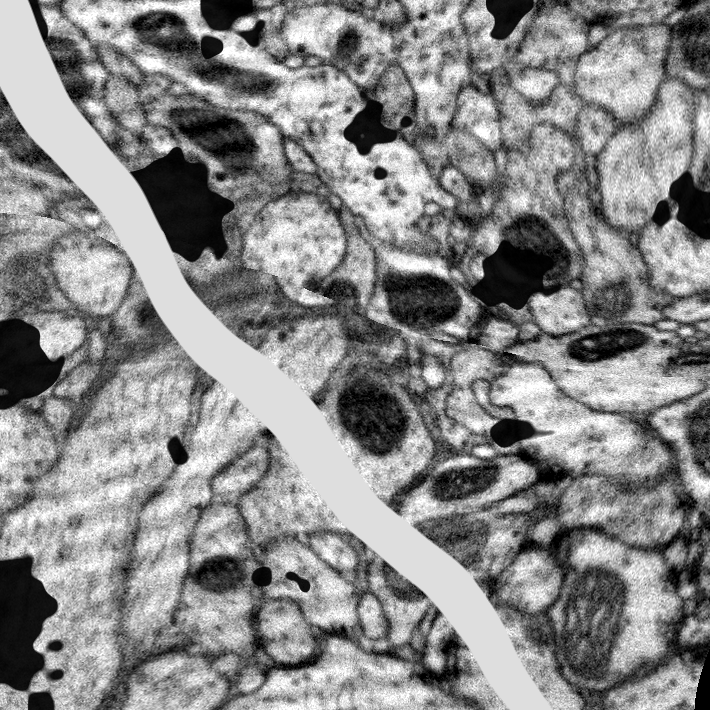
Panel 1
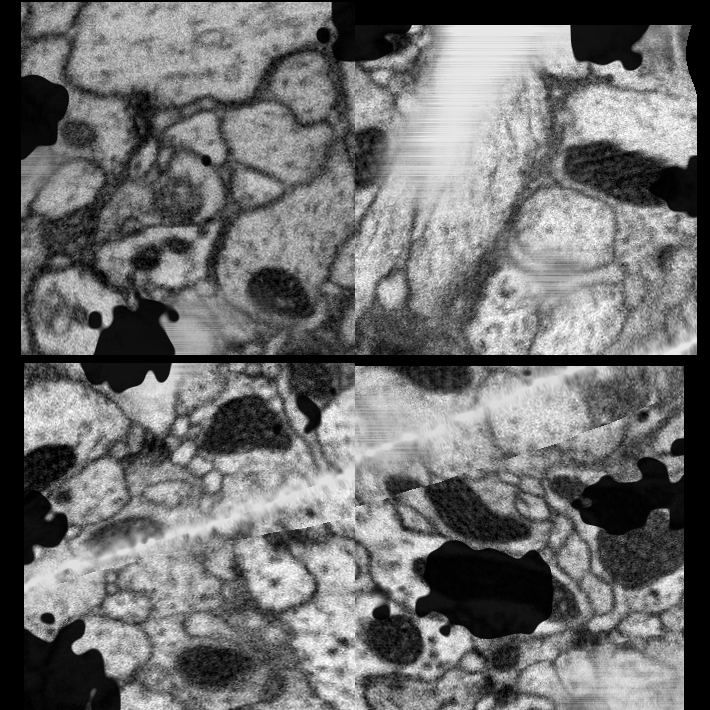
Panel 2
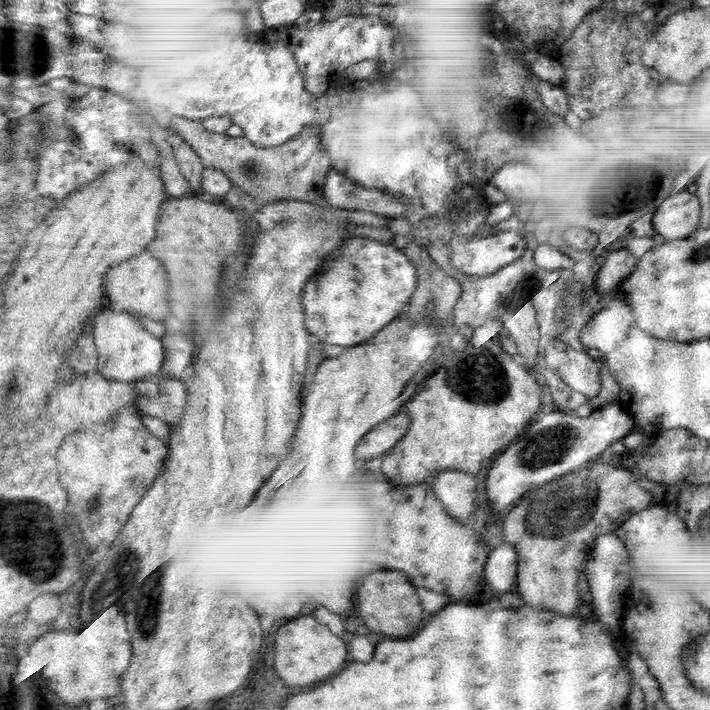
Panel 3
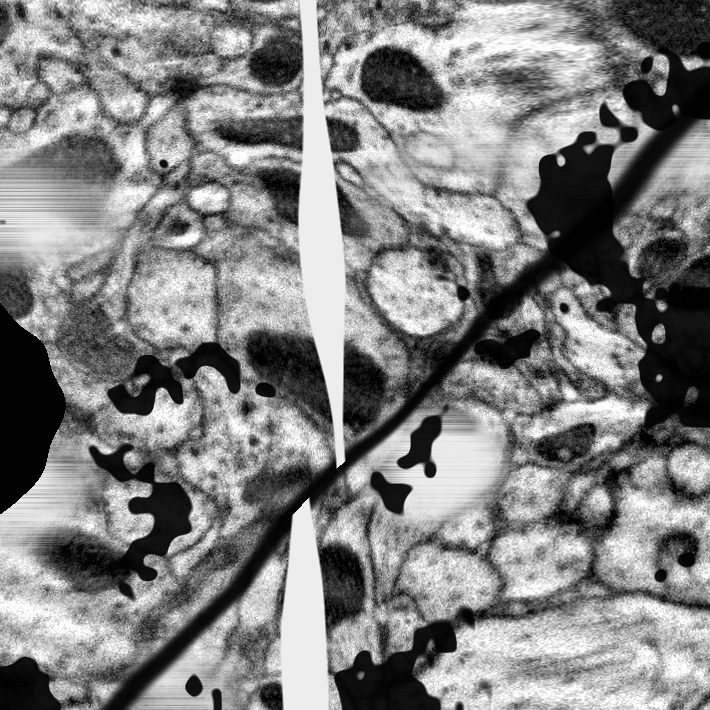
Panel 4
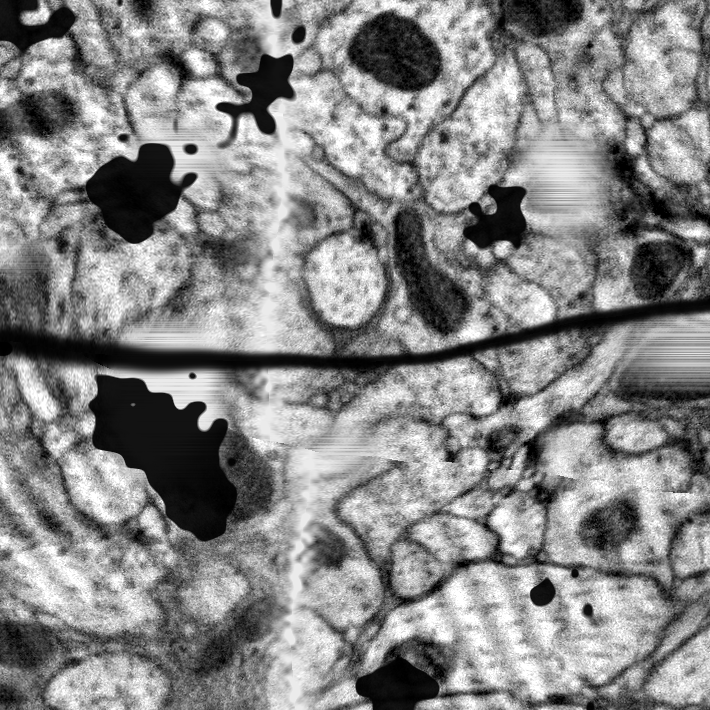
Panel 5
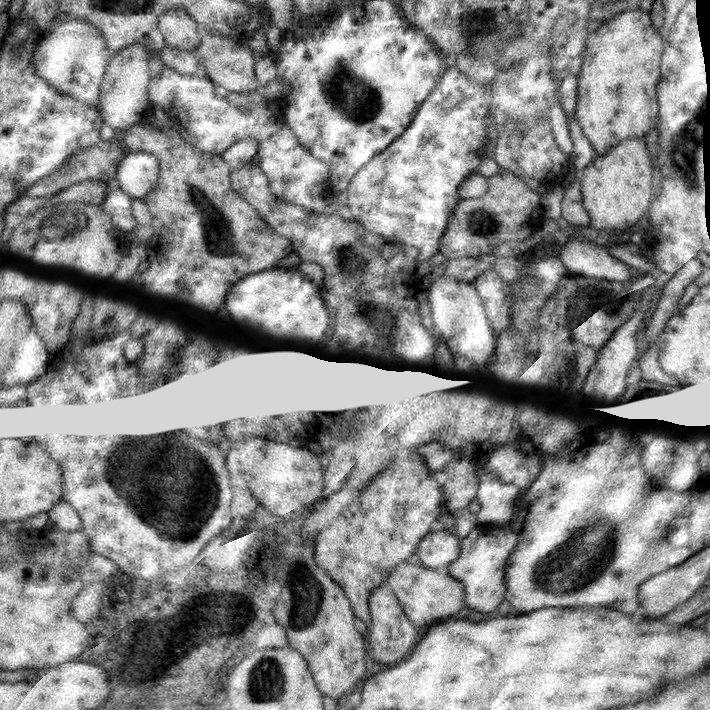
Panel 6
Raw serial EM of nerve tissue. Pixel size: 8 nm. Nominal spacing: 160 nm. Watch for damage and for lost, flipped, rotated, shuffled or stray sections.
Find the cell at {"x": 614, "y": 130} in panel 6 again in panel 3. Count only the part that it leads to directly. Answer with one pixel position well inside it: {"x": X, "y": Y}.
{"x": 693, "y": 40}

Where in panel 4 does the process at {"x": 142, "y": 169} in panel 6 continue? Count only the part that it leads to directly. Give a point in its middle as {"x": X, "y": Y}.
{"x": 213, "y": 198}

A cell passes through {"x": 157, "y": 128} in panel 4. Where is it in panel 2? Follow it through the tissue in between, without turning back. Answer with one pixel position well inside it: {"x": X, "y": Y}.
{"x": 572, "y": 560}

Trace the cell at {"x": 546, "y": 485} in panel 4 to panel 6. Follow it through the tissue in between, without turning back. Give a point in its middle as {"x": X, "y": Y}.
{"x": 464, "y": 482}

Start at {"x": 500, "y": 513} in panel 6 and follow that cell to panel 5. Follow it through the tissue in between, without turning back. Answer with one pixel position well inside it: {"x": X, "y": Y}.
{"x": 521, "y": 421}

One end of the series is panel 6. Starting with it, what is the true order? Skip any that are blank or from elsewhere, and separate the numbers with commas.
6, 5, 4, 2, 1, 3

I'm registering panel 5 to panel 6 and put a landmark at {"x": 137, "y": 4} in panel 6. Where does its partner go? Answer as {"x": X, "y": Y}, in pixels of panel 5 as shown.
{"x": 171, "y": 22}

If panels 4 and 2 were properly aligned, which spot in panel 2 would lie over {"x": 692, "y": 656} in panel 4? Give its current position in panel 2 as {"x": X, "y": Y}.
{"x": 80, "y": 50}

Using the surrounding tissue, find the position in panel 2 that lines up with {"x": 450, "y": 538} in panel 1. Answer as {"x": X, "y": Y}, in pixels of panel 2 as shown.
{"x": 174, "y": 199}

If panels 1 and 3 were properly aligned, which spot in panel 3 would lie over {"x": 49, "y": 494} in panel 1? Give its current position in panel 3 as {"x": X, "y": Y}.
{"x": 168, "y": 508}

